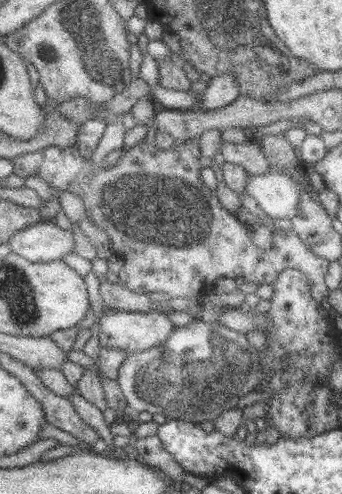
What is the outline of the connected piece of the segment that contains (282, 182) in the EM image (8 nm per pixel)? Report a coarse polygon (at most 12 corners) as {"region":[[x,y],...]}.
{"region":[[273,169],[245,193],[271,219],[295,216],[303,188]]}

